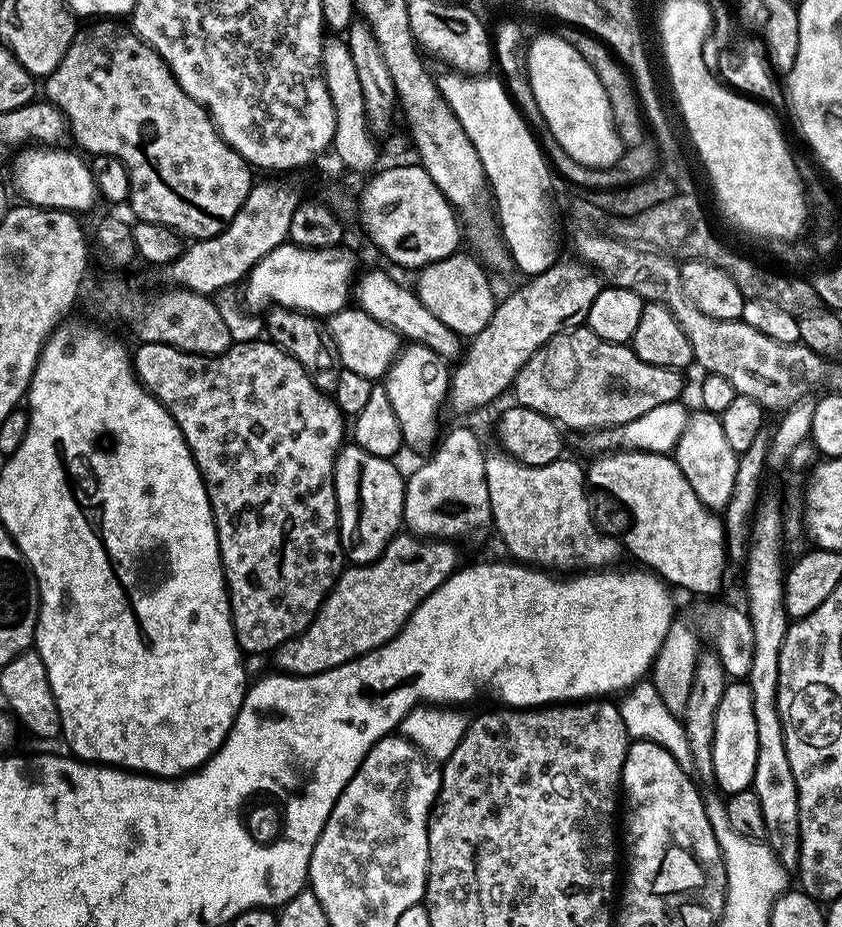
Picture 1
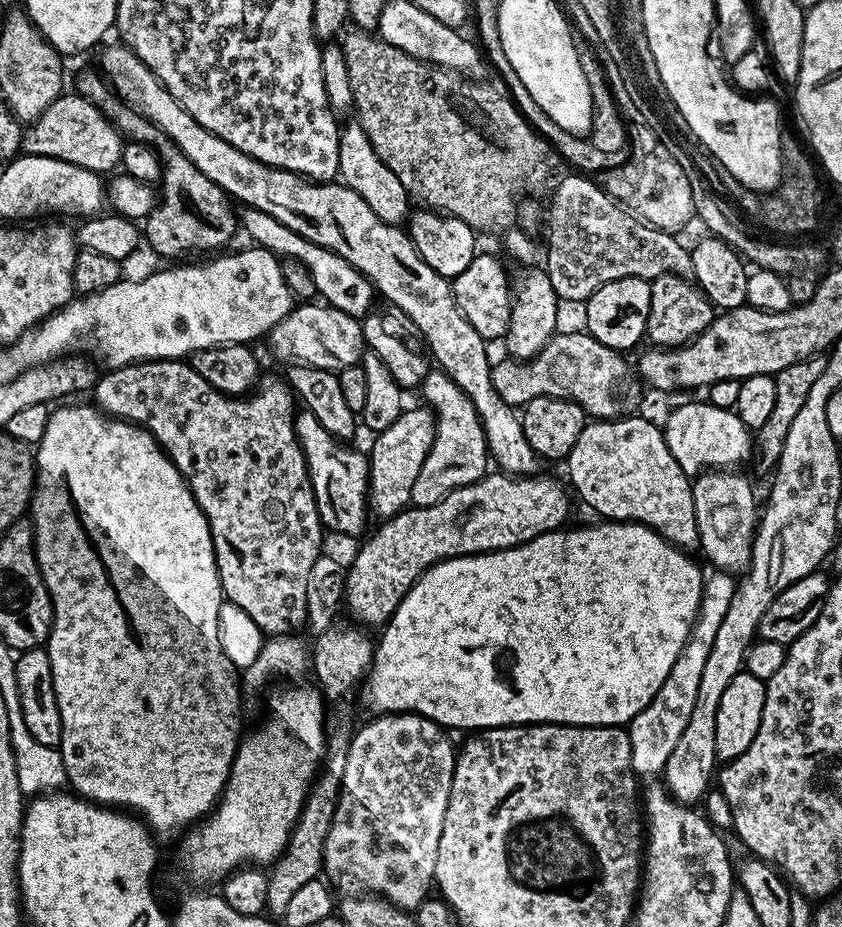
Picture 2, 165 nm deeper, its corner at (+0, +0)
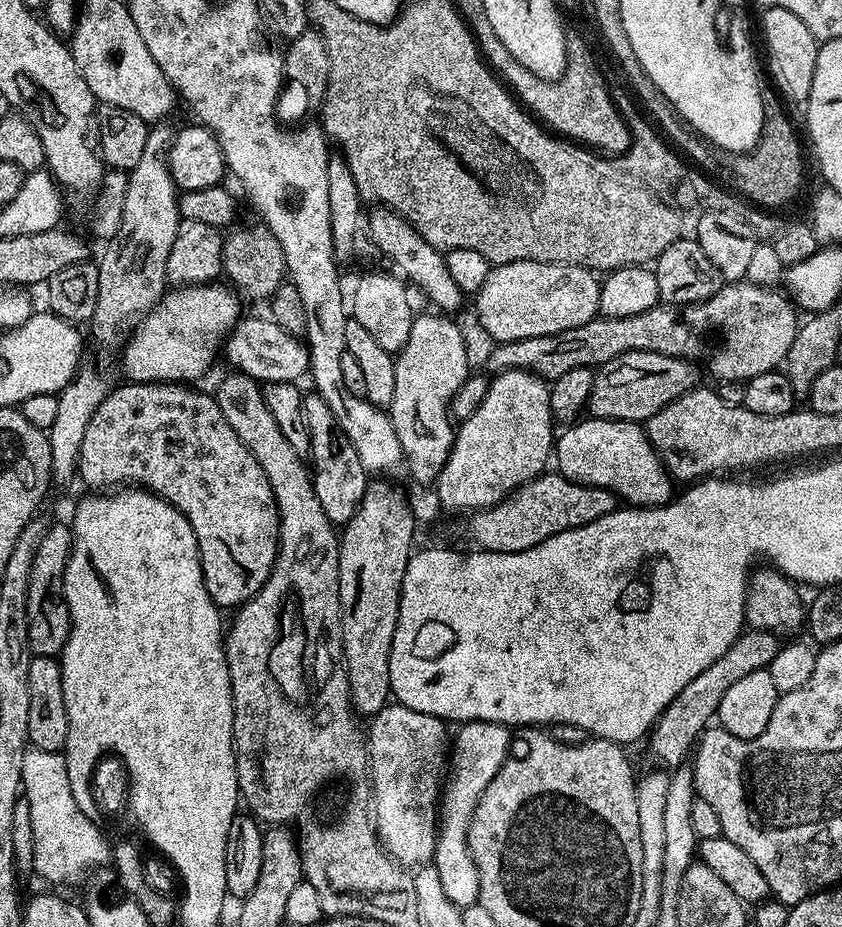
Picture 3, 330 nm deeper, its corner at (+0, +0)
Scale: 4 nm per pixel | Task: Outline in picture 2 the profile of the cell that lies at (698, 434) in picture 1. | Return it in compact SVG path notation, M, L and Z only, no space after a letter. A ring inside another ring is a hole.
M705 470L692 480L694 498L694 518L698 526L698 548L713 565L713 569L729 574L740 574L752 560L752 539L756 537L758 527L758 504L752 484L736 470Z

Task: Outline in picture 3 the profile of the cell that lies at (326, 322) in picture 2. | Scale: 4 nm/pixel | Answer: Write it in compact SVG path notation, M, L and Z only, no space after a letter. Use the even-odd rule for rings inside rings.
M263 315L241 319L226 337L228 360L237 373L252 376L257 382L273 384L286 382L291 384L299 381L299 376L309 371L308 349L303 339L286 334L282 326L278 326L270 318Z

